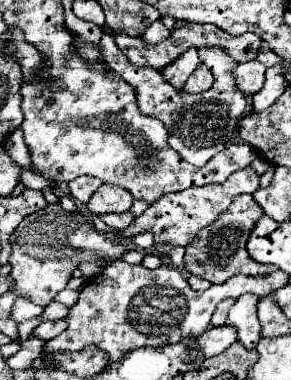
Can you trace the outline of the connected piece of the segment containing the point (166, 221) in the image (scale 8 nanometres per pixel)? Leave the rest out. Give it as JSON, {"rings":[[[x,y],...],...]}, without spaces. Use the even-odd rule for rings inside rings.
{"rings":[[[245,167],[245,169],[237,171],[237,173],[233,173],[221,185],[191,187],[189,191],[163,195],[143,215],[139,215],[137,223],[133,223],[133,227],[129,227],[129,231],[123,231],[121,237],[123,239],[131,239],[131,235],[137,235],[137,233],[143,233],[143,231],[149,229],[155,235],[155,243],[167,243],[167,245],[173,245],[173,247],[185,247],[185,245],[189,245],[193,241],[193,237],[203,227],[213,223],[229,207],[229,203],[233,201],[235,195],[255,193],[257,189],[259,189],[259,175],[251,167]]]}

